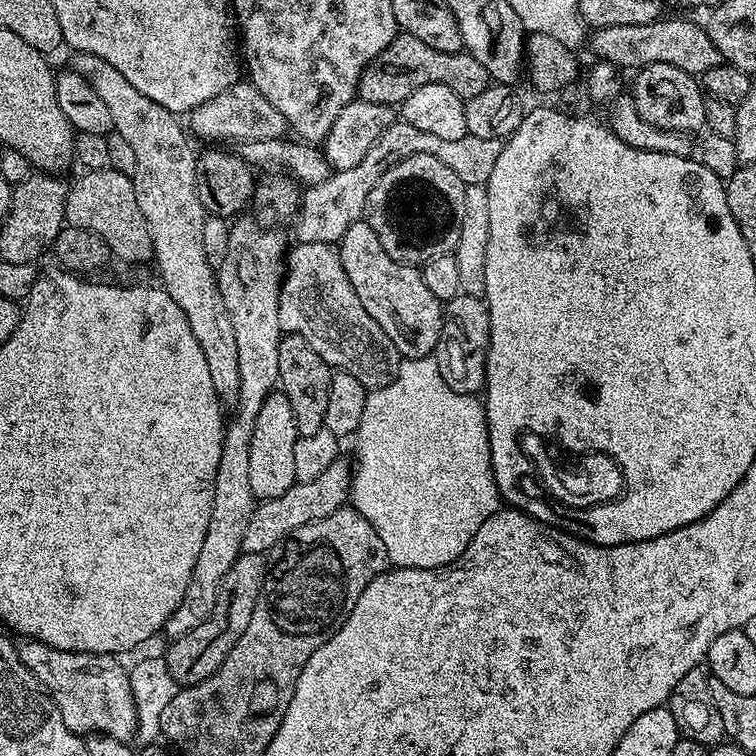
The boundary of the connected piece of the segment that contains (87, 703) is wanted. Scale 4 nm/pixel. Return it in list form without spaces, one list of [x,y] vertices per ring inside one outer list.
[[[27,638],[16,644],[18,658],[22,658],[22,666],[34,674],[41,688],[58,706],[58,714],[62,714],[62,722],[70,731],[77,734],[99,734],[118,740],[131,741],[136,736],[136,712],[134,695],[131,694],[131,678],[129,669],[119,664],[117,657],[102,652],[71,652],[58,650],[46,642],[38,642]]]

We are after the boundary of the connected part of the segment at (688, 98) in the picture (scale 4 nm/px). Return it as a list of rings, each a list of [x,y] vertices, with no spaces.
[[[656,64],[646,65],[635,73],[636,81],[632,84],[630,95],[638,114],[646,118],[646,122],[653,123],[662,130],[687,132],[696,134],[699,128],[705,127],[704,102],[705,93],[695,75],[686,73],[676,66]]]

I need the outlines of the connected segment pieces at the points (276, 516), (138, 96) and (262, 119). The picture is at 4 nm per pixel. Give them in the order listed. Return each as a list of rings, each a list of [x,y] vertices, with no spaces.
[[[337,458],[318,478],[310,482],[298,482],[286,494],[278,498],[259,501],[246,526],[246,534],[242,534],[241,552],[263,552],[267,553],[268,548],[275,549],[277,545],[288,539],[298,526],[306,526],[310,522],[318,522],[318,518],[330,518],[334,510],[345,507],[349,503],[352,494],[352,473],[353,465],[344,461],[344,458]]]
[[[87,54],[73,55],[71,67],[106,102],[110,110],[110,118],[115,132],[126,138],[127,144],[134,150],[134,174],[131,176],[134,186],[134,198],[138,198],[138,210],[142,210],[142,218],[146,218],[146,226],[152,239],[152,255],[154,265],[160,271],[159,283],[164,292],[178,302],[182,314],[186,314],[186,322],[190,322],[190,330],[194,338],[198,338],[198,346],[202,346],[202,355],[206,357],[206,368],[210,370],[210,378],[214,381],[214,390],[221,401],[232,402],[240,394],[240,379],[238,378],[238,341],[234,338],[234,325],[230,322],[230,314],[226,314],[226,302],[222,302],[222,290],[216,281],[216,269],[208,261],[205,247],[202,246],[202,232],[206,213],[202,202],[198,202],[196,189],[196,157],[192,152],[193,141],[189,133],[179,124],[177,113],[158,106],[158,102],[150,102],[146,94],[134,90],[114,66],[102,62],[102,58]]]
[[[250,82],[232,84],[226,90],[222,90],[222,94],[210,98],[210,102],[202,102],[202,106],[191,112],[190,120],[192,120],[191,135],[202,136],[208,140],[206,142],[224,142],[220,140],[266,142],[281,139],[289,131],[286,118],[280,113],[278,106],[274,106],[270,98],[262,98],[262,94]]]

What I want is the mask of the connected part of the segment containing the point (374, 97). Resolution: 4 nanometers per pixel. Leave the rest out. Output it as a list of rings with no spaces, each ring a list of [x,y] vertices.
[[[400,32],[382,50],[378,58],[374,58],[362,72],[358,89],[359,99],[366,102],[378,102],[389,106],[399,106],[418,86],[437,84],[438,86],[450,86],[454,94],[458,94],[464,101],[474,98],[474,94],[482,94],[489,86],[489,78],[486,74],[486,66],[478,62],[469,52],[447,52],[446,50],[434,50],[434,46],[426,46],[414,34]]]

